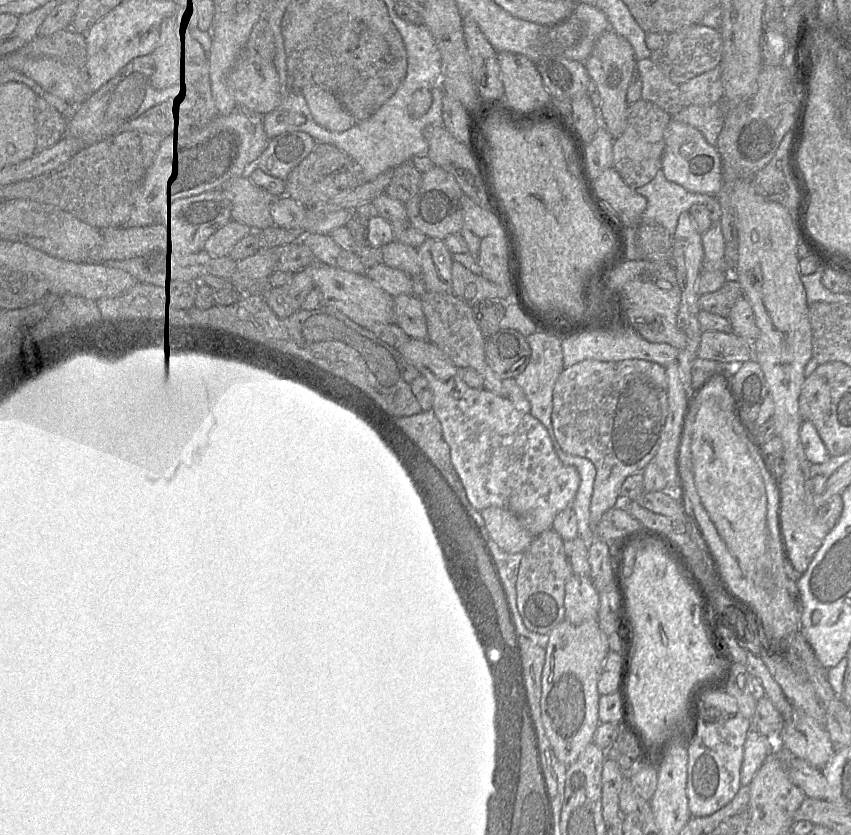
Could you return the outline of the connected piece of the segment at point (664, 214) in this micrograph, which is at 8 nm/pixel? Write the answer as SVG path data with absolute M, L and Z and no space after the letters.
M663 169L646 185L636 188L647 199L647 208L640 217L640 226L648 223L662 225L672 236L681 213L689 211L694 204L706 205L715 195L694 193L669 181Z

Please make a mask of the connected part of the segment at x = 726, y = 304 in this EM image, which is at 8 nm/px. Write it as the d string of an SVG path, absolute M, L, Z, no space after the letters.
M726 270L726 274L727 281L721 288L699 296L698 304L701 310L728 317L735 302L744 296L741 284L734 277L734 270Z

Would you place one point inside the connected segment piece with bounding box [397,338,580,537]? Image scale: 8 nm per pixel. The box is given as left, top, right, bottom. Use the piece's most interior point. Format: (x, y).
(505, 458)

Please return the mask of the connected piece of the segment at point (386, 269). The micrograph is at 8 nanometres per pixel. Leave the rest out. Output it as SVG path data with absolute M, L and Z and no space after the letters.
M384 263L369 267L365 275L393 297L401 294L414 295L414 278Z

